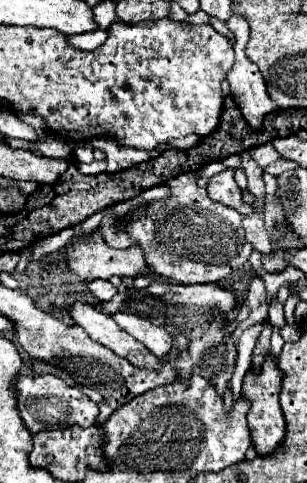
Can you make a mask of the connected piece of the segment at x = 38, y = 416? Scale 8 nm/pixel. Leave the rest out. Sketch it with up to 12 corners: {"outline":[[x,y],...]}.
{"outline":[[55,375],[17,377],[31,433],[93,427],[99,407]]}

